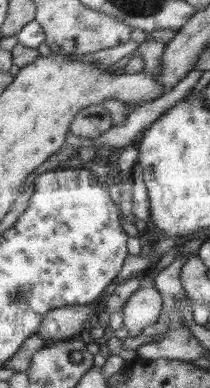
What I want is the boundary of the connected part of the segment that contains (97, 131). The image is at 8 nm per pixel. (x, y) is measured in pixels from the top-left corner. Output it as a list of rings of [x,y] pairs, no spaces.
[[[103,103],[93,104],[78,111],[69,126],[69,133],[77,137],[93,139],[98,138],[113,126],[111,114]]]

